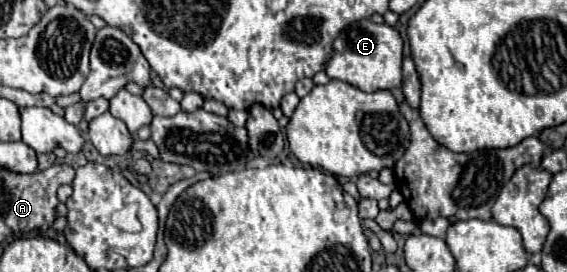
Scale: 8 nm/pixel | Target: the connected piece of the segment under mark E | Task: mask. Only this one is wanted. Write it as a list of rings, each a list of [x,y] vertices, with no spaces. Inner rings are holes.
[[[370,19],[356,21],[344,27],[338,37],[334,39],[334,53],[326,61],[326,73],[332,79],[346,81],[362,91],[378,91],[378,89],[392,89],[400,87],[402,83],[402,37],[400,33],[382,23],[376,25]]]

